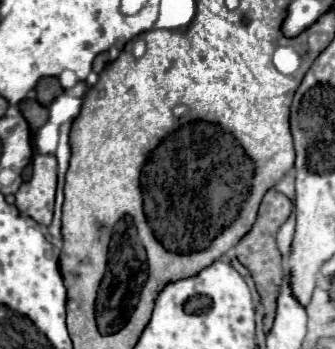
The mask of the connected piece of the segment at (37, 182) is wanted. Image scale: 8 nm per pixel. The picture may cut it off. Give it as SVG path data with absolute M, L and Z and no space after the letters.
M34 155L34 173L28 183L22 183L16 191L16 207L22 215L32 217L40 225L52 223L54 193L56 193L56 157Z

